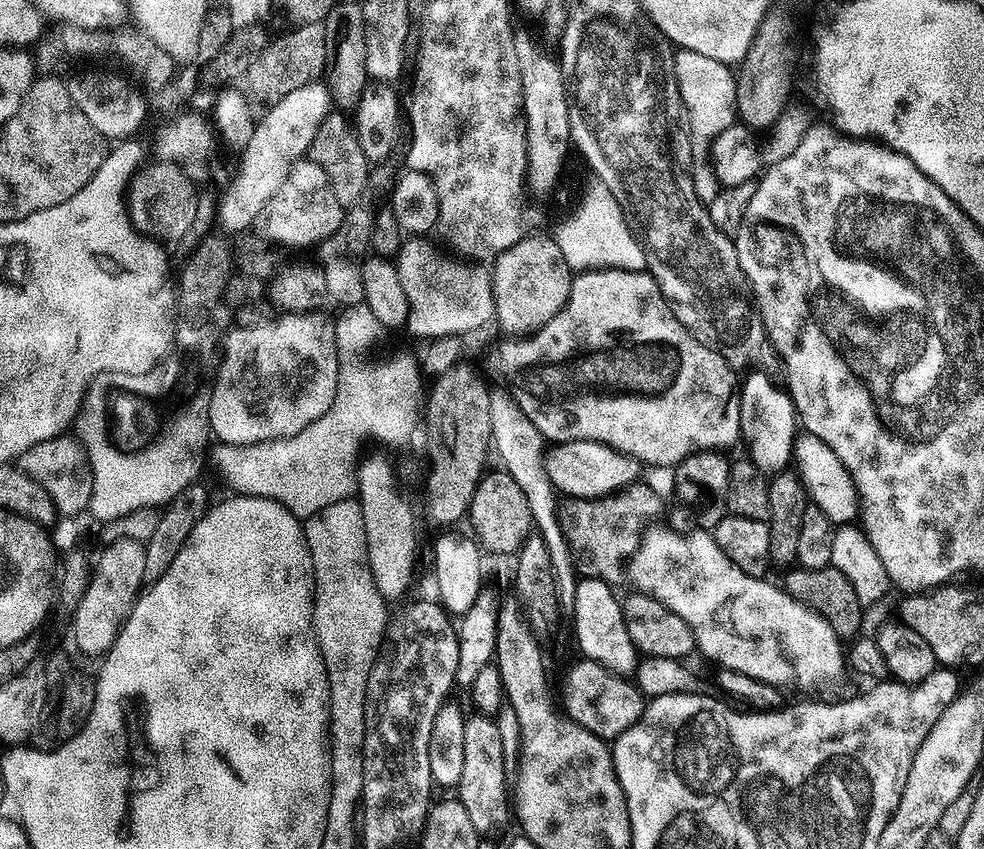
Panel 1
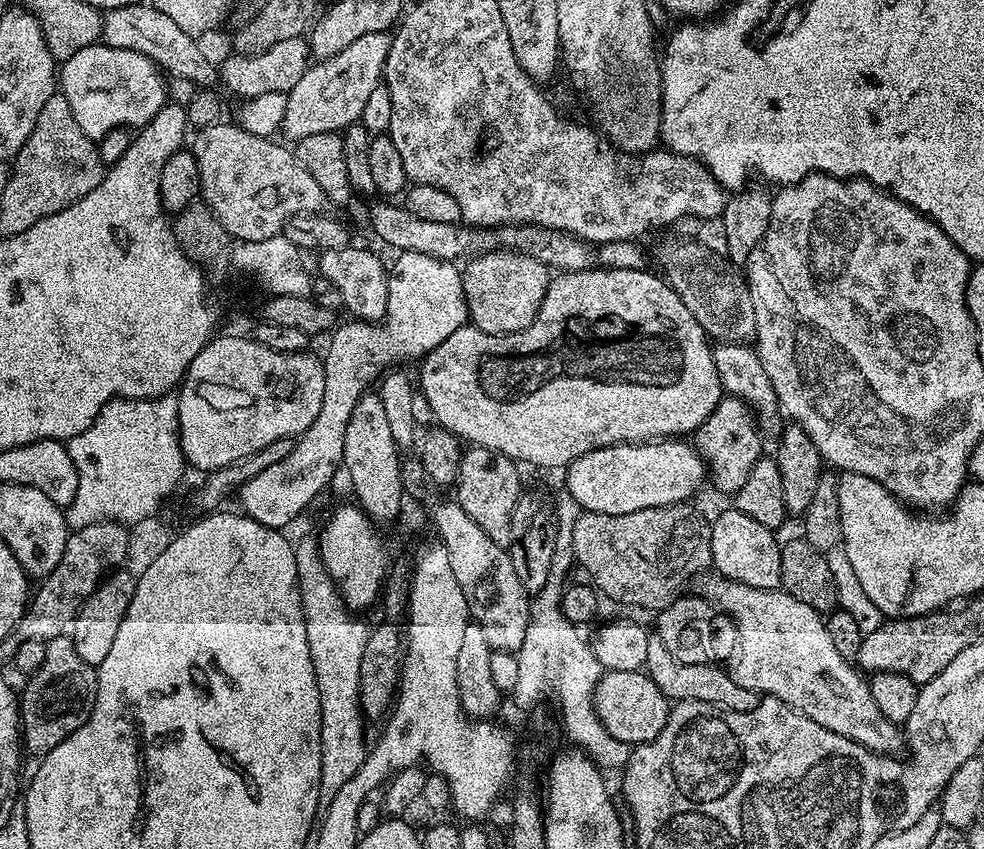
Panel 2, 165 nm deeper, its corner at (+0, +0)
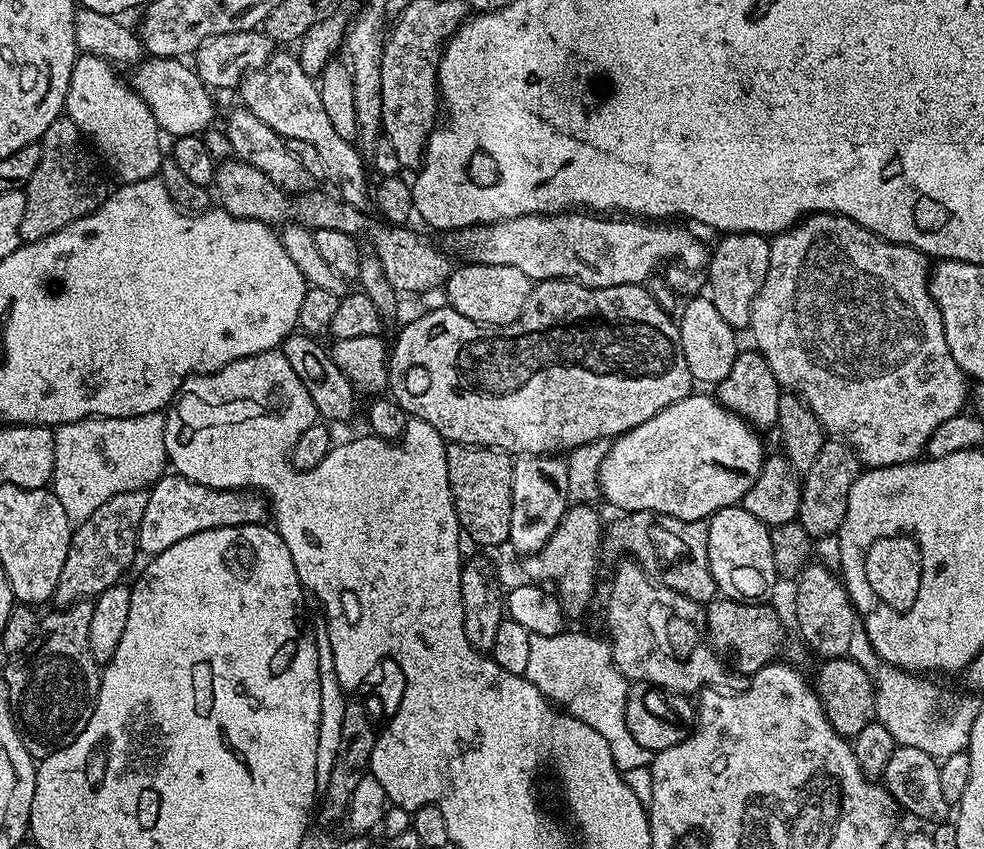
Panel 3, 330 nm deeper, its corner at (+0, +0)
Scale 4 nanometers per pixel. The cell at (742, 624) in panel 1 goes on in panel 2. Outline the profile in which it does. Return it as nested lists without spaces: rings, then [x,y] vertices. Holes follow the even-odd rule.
[[[719,574],[701,575],[695,584],[695,595],[703,596],[711,604],[715,604],[723,615],[736,623],[738,651],[731,661],[733,664],[732,668],[730,667],[730,675],[734,682],[738,682],[738,686],[789,704],[801,716],[818,722],[818,726],[826,726],[826,730],[834,734],[842,734],[842,738],[850,738],[864,748],[870,749],[871,752],[896,754],[899,748],[905,747],[905,733],[880,713],[874,702],[871,683],[853,667],[849,660],[838,654],[830,630],[827,629],[825,617],[821,613],[806,606],[806,602],[798,602],[798,598],[794,598],[786,591],[758,590],[742,582],[728,580]]]

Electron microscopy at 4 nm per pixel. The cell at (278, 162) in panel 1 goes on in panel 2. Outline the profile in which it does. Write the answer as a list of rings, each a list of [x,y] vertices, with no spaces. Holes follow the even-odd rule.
[[[388,32],[365,34],[340,53],[313,63],[298,78],[298,86],[287,92],[283,134],[292,142],[310,138],[310,134],[340,132],[361,119],[369,95],[382,84],[386,54],[392,45]]]

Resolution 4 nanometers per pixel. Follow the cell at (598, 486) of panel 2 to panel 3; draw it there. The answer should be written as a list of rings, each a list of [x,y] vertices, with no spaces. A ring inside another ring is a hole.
[[[696,395],[666,406],[666,410],[642,422],[642,426],[634,426],[634,430],[611,441],[600,467],[600,496],[621,508],[621,513],[661,512],[683,520],[707,521],[712,513],[739,505],[746,490],[754,486],[754,478],[758,478],[766,459],[761,433],[753,430],[744,417],[725,408],[715,395]]]

